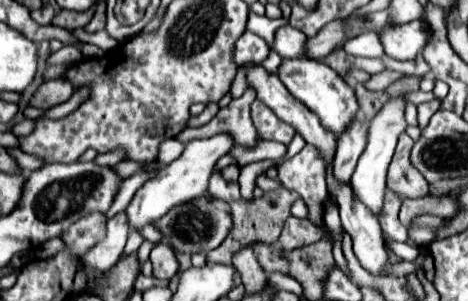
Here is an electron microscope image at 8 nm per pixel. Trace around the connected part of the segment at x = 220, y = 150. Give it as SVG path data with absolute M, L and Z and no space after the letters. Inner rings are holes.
M214 135L210 139L194 139L186 143L186 149L182 151L182 155L178 159L174 159L172 163L164 165L160 169L160 173L150 179L148 183L144 183L136 195L132 197L130 205L126 207L126 217L128 217L128 229L130 231L140 231L146 225L152 225L154 221L162 219L172 207L178 207L180 203L188 203L196 197L200 197L202 193L206 193L208 187L208 179L214 171L214 163L228 153L228 149L232 147L232 137L228 135Z

